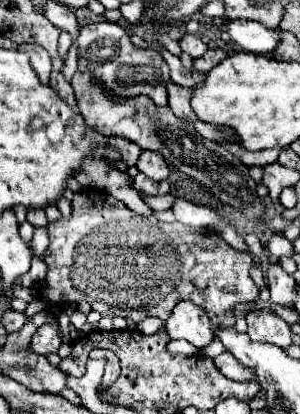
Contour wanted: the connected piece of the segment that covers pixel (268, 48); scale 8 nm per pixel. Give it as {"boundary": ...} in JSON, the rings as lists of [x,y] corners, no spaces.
{"boundary":[[[230,21],[228,33],[240,49],[258,55],[272,55],[274,49],[280,45],[282,29],[268,29],[260,21]]]}

